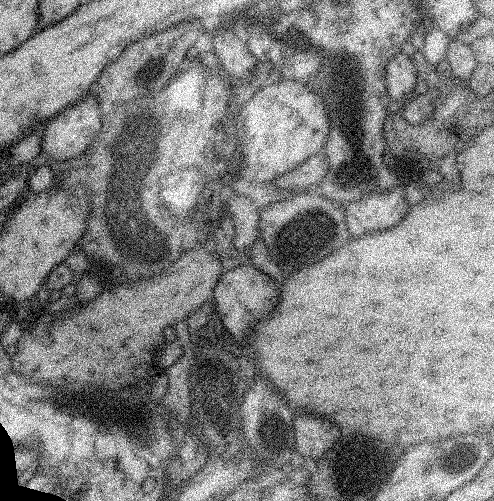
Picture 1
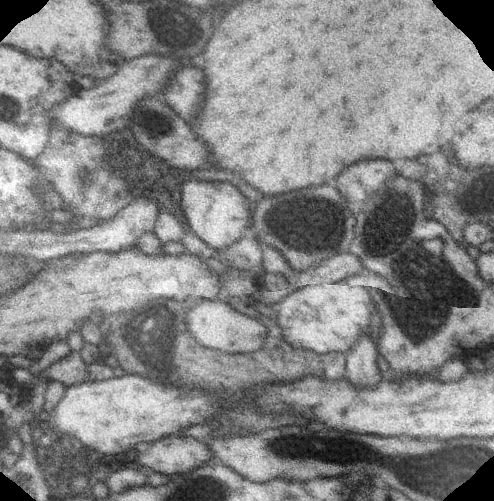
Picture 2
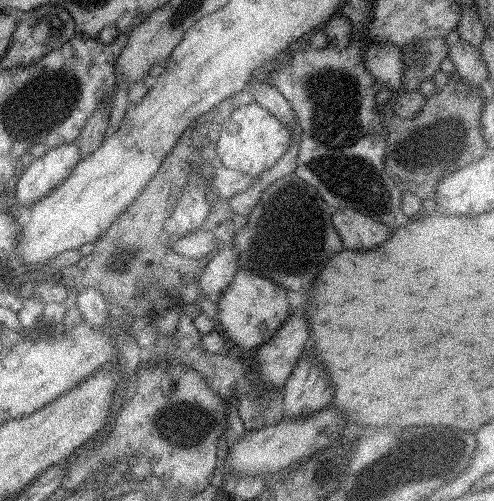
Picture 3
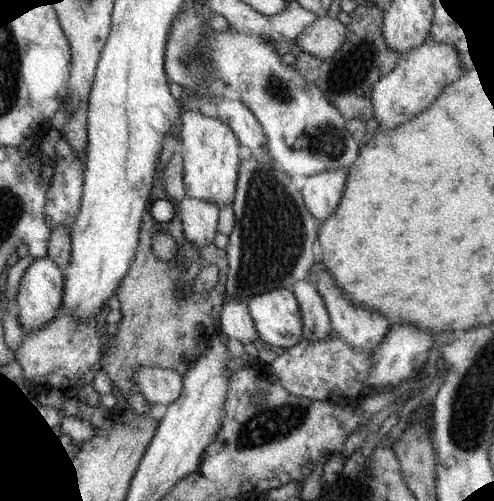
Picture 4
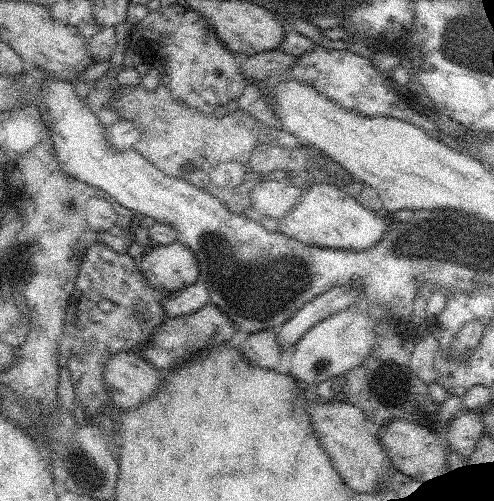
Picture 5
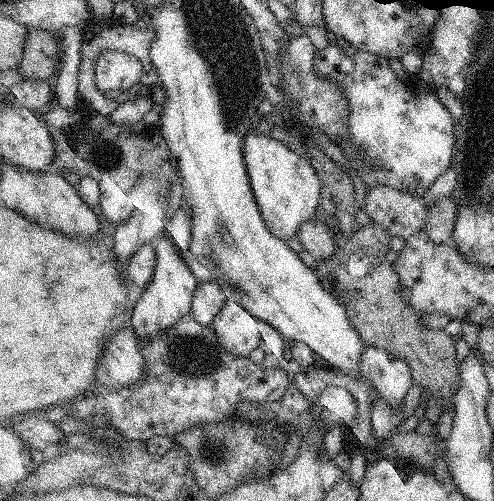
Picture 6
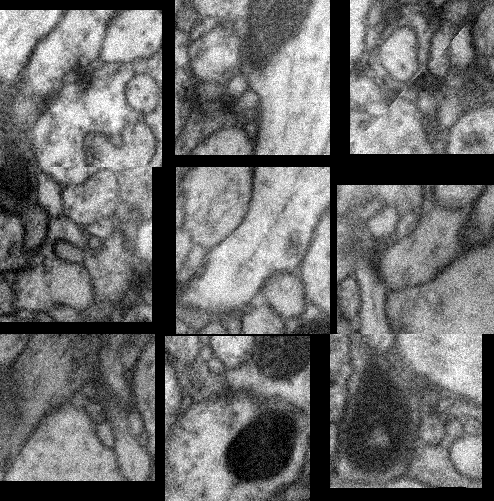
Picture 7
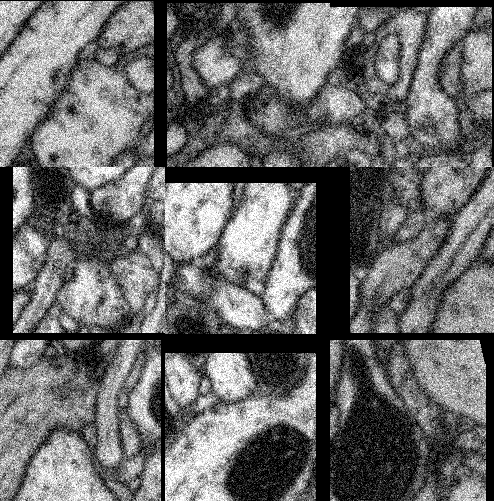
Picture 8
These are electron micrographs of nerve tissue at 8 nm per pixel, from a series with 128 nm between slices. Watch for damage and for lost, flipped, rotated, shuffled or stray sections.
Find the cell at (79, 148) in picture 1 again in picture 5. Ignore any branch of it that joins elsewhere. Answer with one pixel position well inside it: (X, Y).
(245, 28)

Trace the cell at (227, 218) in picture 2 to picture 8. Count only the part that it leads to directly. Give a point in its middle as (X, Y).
(232, 377)

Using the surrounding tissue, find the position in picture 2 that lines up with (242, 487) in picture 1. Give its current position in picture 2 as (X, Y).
(85, 91)

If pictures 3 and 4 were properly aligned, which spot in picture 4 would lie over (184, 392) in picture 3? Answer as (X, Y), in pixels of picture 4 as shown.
(259, 404)

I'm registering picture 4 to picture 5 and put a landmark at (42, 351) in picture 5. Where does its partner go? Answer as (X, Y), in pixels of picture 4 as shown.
(399, 421)

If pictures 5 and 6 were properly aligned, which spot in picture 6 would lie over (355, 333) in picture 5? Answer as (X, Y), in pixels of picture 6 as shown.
(153, 176)

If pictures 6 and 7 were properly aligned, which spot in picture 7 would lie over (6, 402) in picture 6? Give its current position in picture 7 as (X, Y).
(472, 391)

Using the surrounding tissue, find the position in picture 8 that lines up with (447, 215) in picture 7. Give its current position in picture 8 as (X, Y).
(451, 206)

